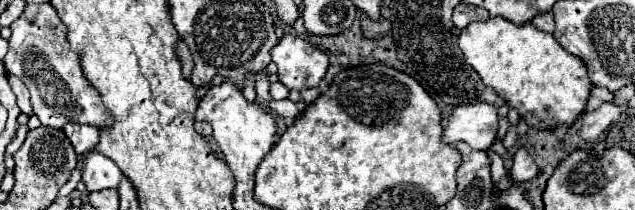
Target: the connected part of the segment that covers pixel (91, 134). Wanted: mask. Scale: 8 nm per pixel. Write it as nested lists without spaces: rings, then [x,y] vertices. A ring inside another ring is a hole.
[[[65,124],[63,132],[71,140],[77,154],[83,154],[87,150],[93,150],[99,144],[99,130],[93,126],[81,126],[81,124]]]

